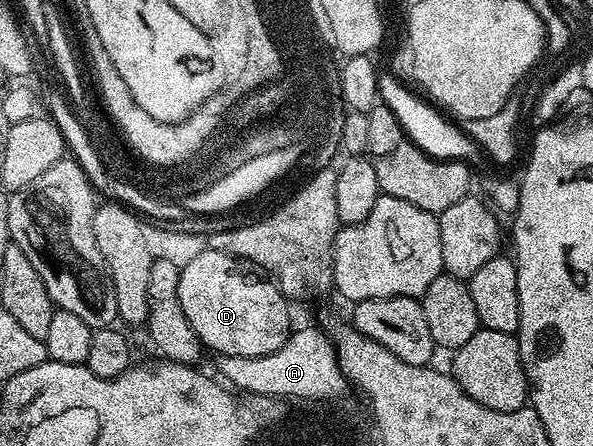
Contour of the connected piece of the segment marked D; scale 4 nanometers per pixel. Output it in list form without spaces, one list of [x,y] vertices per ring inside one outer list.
[[[201,249],[198,255],[191,256],[181,267],[179,305],[183,305],[183,313],[187,313],[187,321],[191,321],[191,329],[195,329],[202,344],[208,350],[210,347],[211,350],[217,351],[218,356],[263,357],[267,353],[275,353],[275,349],[279,349],[291,333],[288,307],[290,304],[286,296],[282,295],[276,283],[260,274],[248,275],[244,269],[246,270],[242,260],[208,249]]]

